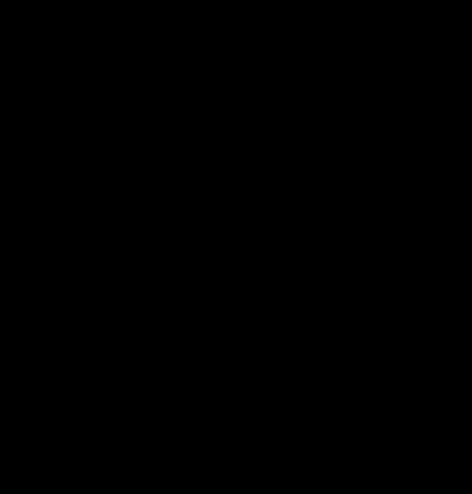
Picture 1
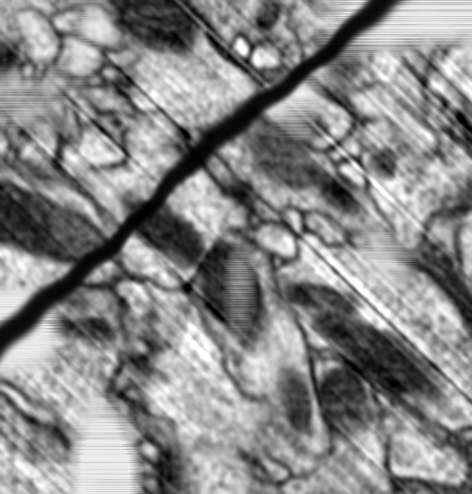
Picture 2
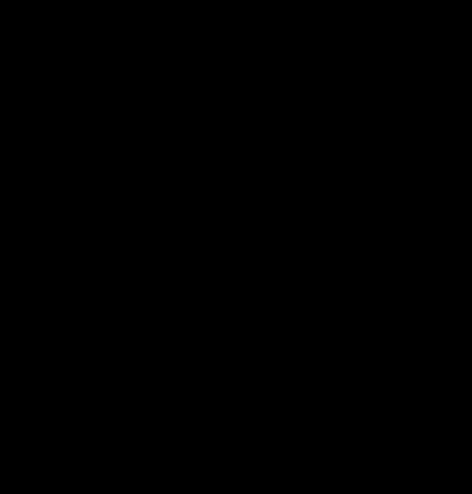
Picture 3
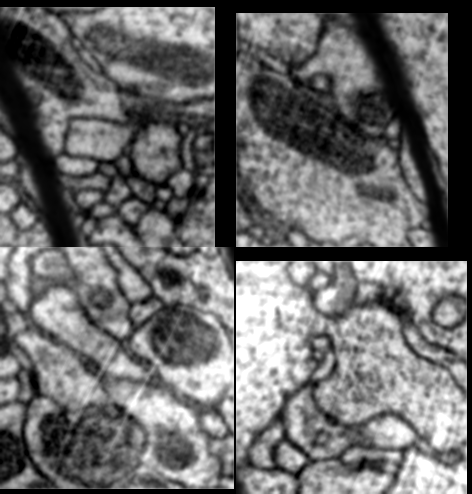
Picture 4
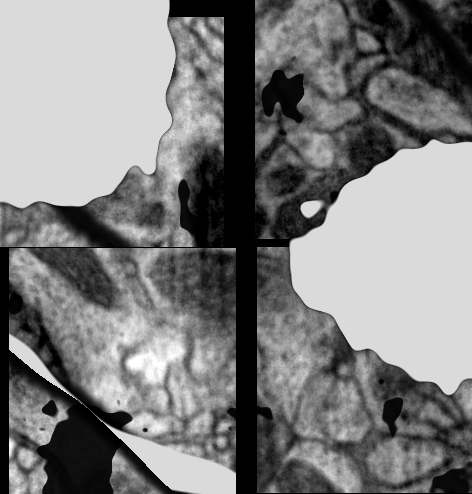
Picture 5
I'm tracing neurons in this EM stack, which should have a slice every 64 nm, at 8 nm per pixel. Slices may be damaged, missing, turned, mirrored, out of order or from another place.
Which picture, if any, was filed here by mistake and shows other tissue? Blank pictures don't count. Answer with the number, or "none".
none

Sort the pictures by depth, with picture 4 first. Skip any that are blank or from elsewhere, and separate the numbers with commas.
4, 2, 5

